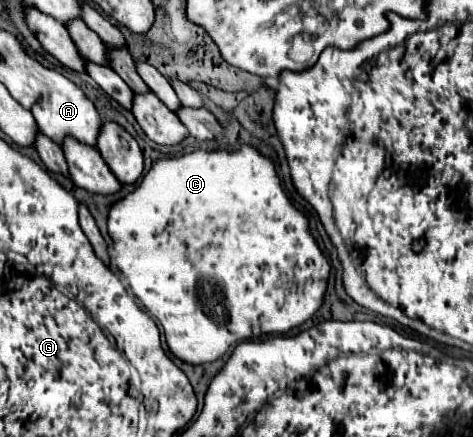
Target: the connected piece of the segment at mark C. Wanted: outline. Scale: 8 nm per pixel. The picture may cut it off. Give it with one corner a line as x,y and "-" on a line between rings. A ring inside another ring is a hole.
239,144
237,148
225,146
225,148
215,148
215,150
195,150
193,154
155,160
135,190
111,204
109,216
107,216
107,232
113,240
115,262
127,280
128,293
132,294
138,303
149,312
151,318
155,318
163,326
165,340
167,340
171,354
175,354
179,360
187,364
211,364
219,360
233,344
247,342
263,334
289,332
291,328
301,326
307,320
311,320
325,304
331,264
321,252
317,240
313,238
309,230
309,218
301,210
297,210
293,202
289,200
289,196
285,194
279,174
275,170
275,162
269,156
263,156
251,144

